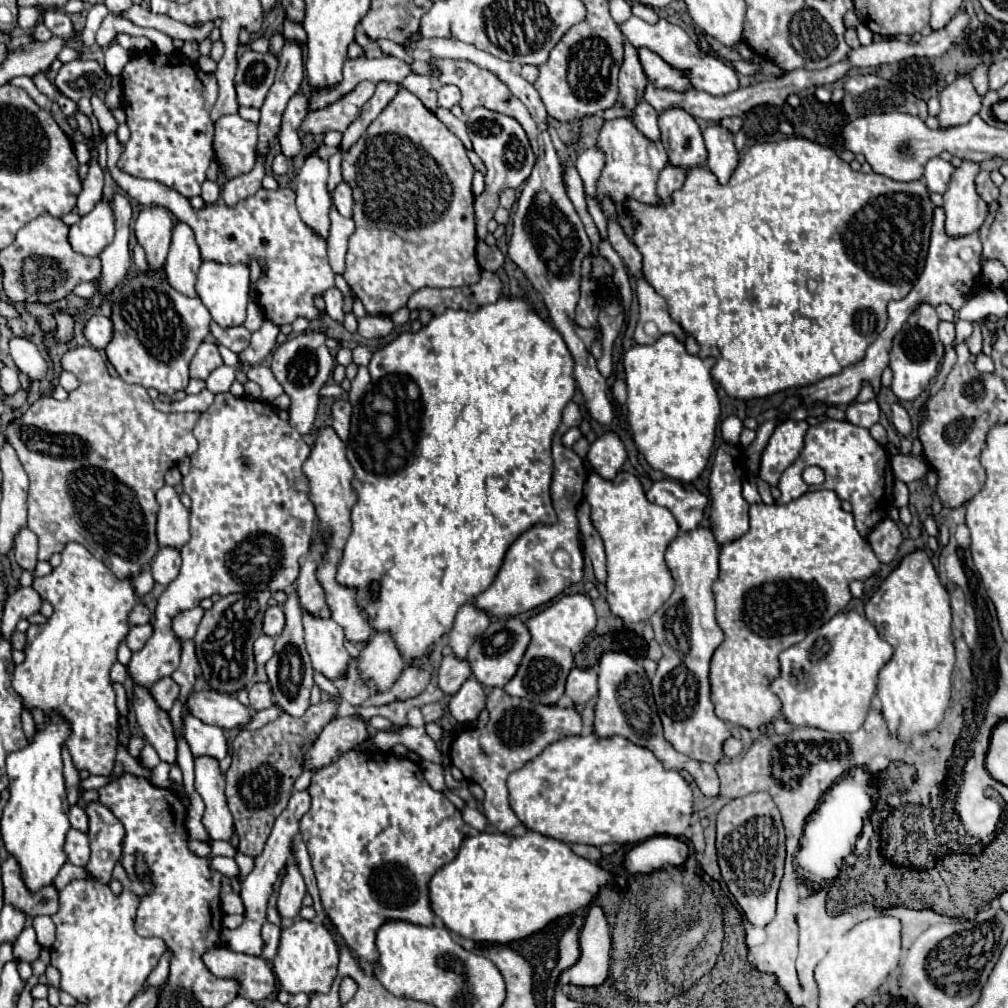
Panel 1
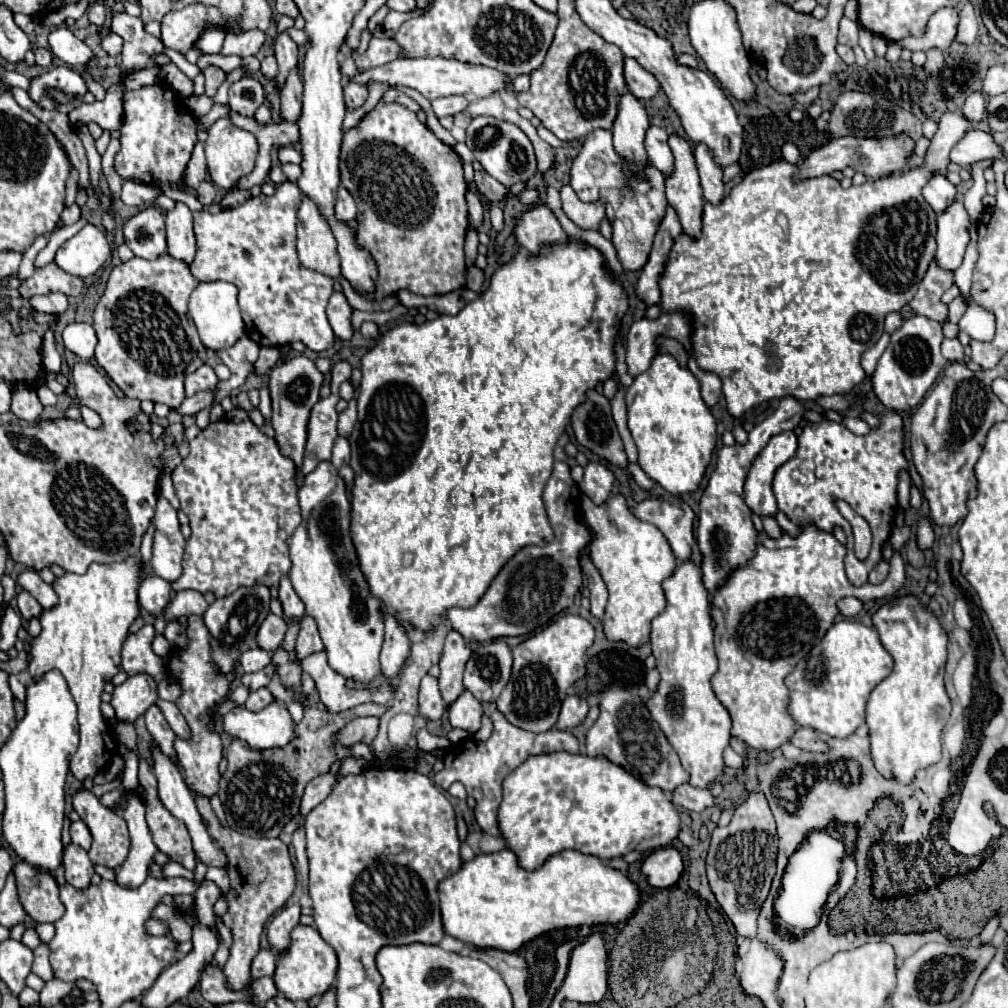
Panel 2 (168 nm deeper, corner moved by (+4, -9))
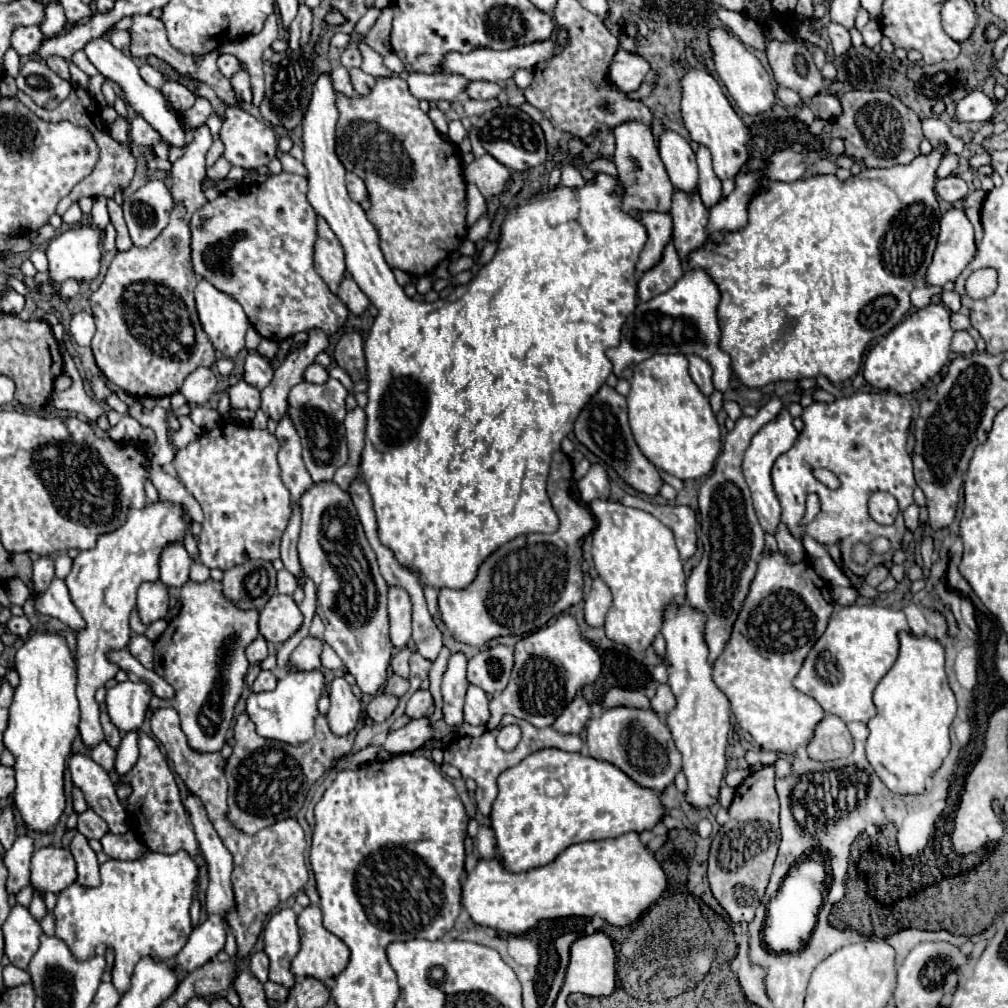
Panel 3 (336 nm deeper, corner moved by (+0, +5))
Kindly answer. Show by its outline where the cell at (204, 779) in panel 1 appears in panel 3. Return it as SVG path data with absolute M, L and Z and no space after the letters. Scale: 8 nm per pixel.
M215 580L203 584L187 582L181 588L181 598L181 612L155 642L155 672L175 688L175 700L153 698L149 706L151 710L173 706L181 718L181 730L195 752L219 752L225 744L235 704L245 688L243 678L249 668L245 648L259 634L259 614L231 608L223 600L221 582Z

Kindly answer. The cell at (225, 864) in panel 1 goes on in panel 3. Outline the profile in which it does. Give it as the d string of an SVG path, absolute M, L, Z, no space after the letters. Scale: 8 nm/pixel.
M149 852L145 858L133 862L107 860L101 864L101 886L85 888L73 882L59 894L53 912L55 936L61 938L73 958L81 962L103 956L105 950L111 948L115 954L111 982L119 994L125 994L133 968L143 956L151 956L155 962L167 962L187 944L195 876L197 864L187 852L171 856Z

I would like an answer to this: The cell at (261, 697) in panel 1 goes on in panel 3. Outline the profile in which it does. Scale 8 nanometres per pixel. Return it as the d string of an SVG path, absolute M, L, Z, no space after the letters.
M263 670L263 672L259 672L259 676L257 676L257 680L253 682L251 690L253 690L253 692L267 692L267 690L273 690L275 686L277 686L275 674L269 672L269 670Z

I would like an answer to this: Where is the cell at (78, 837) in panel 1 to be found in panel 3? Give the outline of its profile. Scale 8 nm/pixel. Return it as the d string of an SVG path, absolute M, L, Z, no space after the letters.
M75 834L69 846L77 862L77 882L81 886L99 886L99 862L83 834Z

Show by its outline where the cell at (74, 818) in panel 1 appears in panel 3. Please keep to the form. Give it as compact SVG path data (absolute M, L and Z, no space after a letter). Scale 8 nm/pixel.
M87 808L85 812L79 814L79 822L77 822L77 830L85 836L85 838L103 838L107 834L107 824L103 818L99 818L91 808Z

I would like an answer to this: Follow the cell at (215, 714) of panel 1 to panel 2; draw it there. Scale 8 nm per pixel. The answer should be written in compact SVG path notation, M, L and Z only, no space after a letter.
M273 700L259 712L235 708L223 718L227 734L245 740L253 750L283 748L295 738L295 722L289 710Z

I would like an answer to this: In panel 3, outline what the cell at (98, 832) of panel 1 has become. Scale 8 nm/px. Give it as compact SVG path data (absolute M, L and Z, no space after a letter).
M73 754L69 758L69 770L73 784L83 792L87 806L107 822L109 832L125 834L129 830L129 816L115 794L109 774L83 754Z

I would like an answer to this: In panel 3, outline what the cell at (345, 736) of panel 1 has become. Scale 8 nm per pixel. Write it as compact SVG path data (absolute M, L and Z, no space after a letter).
M377 694L373 696L373 700L367 704L365 712L367 716L373 720L373 722L383 722L391 716L391 712L395 710L397 706L397 698L395 696L387 696L387 694Z

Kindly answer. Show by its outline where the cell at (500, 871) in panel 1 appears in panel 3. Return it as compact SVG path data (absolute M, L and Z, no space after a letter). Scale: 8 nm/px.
M631 832L613 840L571 844L553 862L525 872L507 872L501 858L481 858L465 876L461 904L475 924L507 934L523 934L539 920L565 916L599 916L613 926L627 926L661 896L665 884L659 862L639 842L639 834Z

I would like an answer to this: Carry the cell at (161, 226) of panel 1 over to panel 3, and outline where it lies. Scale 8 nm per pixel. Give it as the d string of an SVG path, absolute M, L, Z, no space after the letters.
M153 180L141 186L135 194L125 196L123 218L135 246L149 246L169 224L173 210L171 192L163 180Z

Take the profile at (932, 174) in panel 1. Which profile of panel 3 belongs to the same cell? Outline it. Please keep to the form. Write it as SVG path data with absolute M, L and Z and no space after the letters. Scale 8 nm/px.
M945 176L937 178L935 182L935 194L943 198L945 202L957 202L967 196L967 182L959 176Z

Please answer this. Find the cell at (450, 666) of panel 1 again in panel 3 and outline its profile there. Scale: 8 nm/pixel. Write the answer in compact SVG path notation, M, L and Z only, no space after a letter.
M417 690L417 692L409 698L405 714L411 716L411 718L423 718L433 704L435 704L435 702L433 702L433 696L431 696L429 690Z

